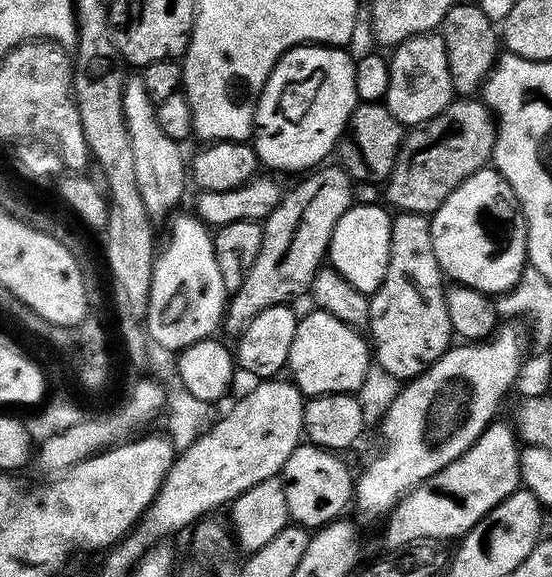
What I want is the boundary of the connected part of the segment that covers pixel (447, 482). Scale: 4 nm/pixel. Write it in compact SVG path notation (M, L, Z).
M495 420L464 455L436 471L422 485L403 495L385 518L387 550L402 551L415 543L457 542L484 515L520 488L520 442L511 426Z

